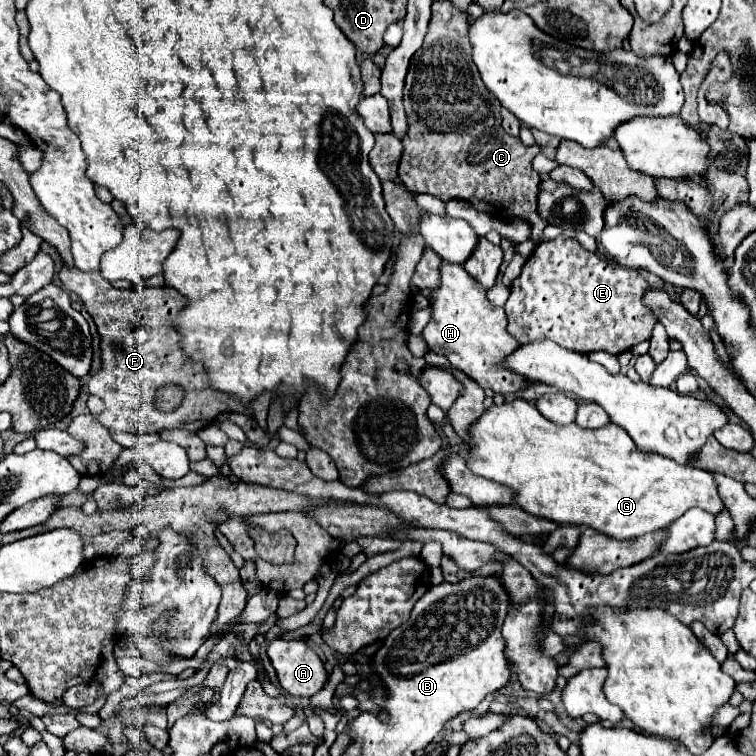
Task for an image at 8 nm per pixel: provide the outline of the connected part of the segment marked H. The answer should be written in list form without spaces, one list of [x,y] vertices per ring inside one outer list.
[[[442,261],[440,287],[430,291],[432,317],[422,331],[422,337],[432,351],[444,355],[456,369],[462,369],[482,389],[492,389],[500,395],[516,393],[526,387],[526,379],[514,371],[498,367],[498,363],[520,343],[514,341],[514,337],[510,337],[506,331],[504,309],[494,307],[486,293],[486,287],[482,287],[470,273],[466,273],[462,265]]]

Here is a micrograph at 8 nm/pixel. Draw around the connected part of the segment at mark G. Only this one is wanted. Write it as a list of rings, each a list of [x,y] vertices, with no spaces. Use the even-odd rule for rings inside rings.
[[[514,399],[486,409],[470,425],[468,437],[464,461],[472,473],[506,485],[514,491],[516,507],[556,523],[586,525],[616,539],[636,539],[668,527],[690,507],[700,507],[714,515],[722,509],[722,499],[718,497],[716,481],[710,471],[684,467],[674,459],[656,453],[638,453],[638,447],[630,441],[630,435],[612,423],[600,429],[582,429],[576,423],[564,427],[544,419],[526,399]]]

